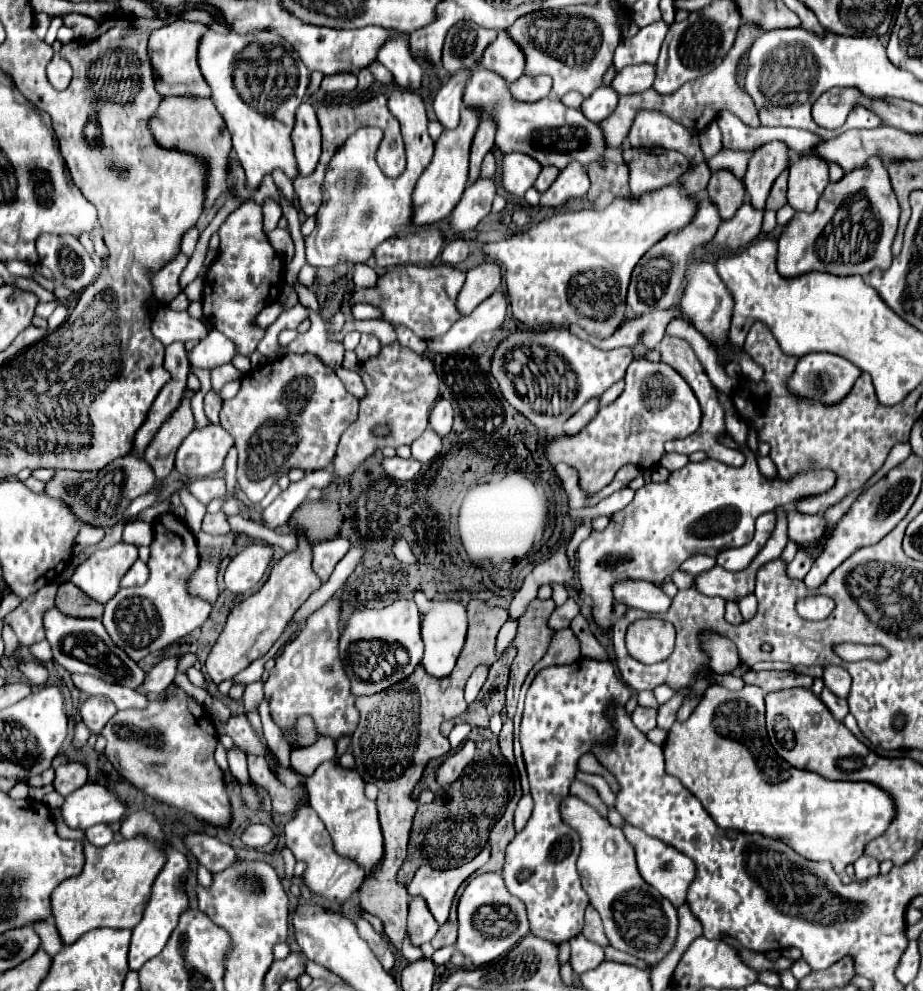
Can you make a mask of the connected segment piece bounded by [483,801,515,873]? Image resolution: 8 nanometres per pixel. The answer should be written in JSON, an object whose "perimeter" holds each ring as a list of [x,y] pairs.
{"perimeter":[[[511,801],[507,807],[505,807],[505,813],[503,817],[495,823],[491,835],[489,835],[489,847],[491,847],[491,859],[483,865],[483,869],[489,873],[489,871],[495,871],[499,873],[501,867],[503,867],[503,859],[505,859],[505,847],[511,843],[511,839],[515,837],[515,829],[513,829],[513,807],[515,801]]]}

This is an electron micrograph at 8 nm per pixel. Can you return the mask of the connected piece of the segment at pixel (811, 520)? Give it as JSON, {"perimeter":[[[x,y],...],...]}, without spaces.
{"perimeter":[[[789,509],[785,511],[785,515],[787,515],[787,535],[791,541],[809,549],[821,547],[821,539],[827,529],[827,523],[821,515],[805,515],[797,509]]]}

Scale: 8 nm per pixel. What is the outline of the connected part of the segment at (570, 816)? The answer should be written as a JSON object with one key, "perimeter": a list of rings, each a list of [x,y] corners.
{"perimeter":[[[569,795],[561,803],[561,817],[571,829],[579,833],[581,853],[577,859],[577,871],[581,885],[589,895],[589,903],[599,911],[605,935],[611,947],[645,959],[655,967],[655,963],[673,947],[677,935],[677,909],[667,903],[653,887],[647,887],[639,877],[635,867],[635,853],[627,843],[623,831],[613,827],[599,811],[587,805],[583,799]]]}

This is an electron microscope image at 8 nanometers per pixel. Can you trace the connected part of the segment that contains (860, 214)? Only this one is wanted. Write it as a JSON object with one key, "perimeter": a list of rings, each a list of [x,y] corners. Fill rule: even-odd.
{"perimeter":[[[869,157],[863,167],[853,169],[841,181],[829,183],[813,213],[795,213],[779,237],[777,271],[781,277],[799,277],[811,271],[831,275],[867,275],[873,269],[887,269],[891,265],[891,243],[897,231],[899,205],[889,183],[887,169],[879,157]]]}

